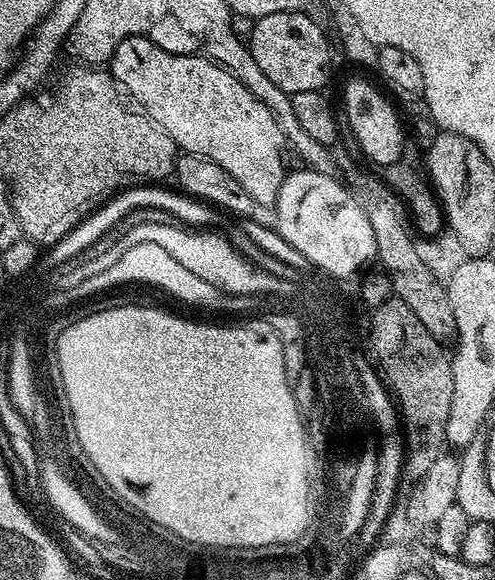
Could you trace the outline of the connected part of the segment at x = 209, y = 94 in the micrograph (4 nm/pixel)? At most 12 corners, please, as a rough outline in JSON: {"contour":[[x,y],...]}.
{"contour":[[118,43],[113,78],[177,150],[257,206],[286,176],[274,115],[207,56]]}

